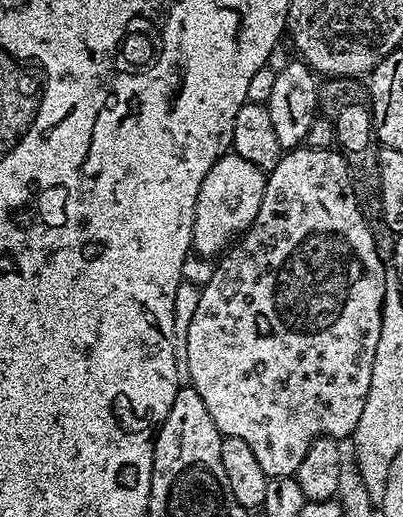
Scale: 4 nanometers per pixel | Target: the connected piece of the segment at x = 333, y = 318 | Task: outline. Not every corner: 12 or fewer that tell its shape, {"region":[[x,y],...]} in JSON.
{"region":[[290,149],[189,325],[270,478],[363,416],[387,283],[346,155]]}

